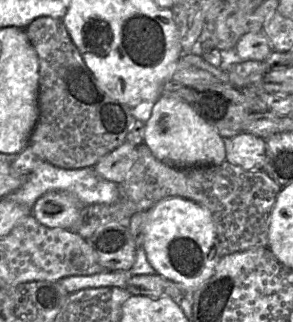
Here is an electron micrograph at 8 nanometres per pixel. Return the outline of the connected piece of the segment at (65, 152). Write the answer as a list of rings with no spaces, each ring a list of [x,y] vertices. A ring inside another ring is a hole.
[[[39,17],[24,30],[39,61],[39,116],[28,146],[39,159],[57,167],[93,167],[126,141],[135,121],[133,108],[100,88],[62,19]]]

